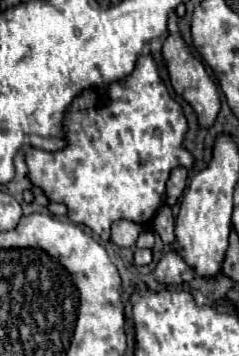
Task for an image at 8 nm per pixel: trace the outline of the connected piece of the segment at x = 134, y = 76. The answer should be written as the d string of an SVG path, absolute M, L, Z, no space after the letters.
M141 55L135 71L109 87L109 105L97 109L95 93L85 91L67 111L67 147L49 153L27 147L25 163L31 183L41 187L51 201L69 207L73 223L89 227L101 239L109 239L113 221L129 219L139 225L153 221L165 197L165 181L177 165L191 167L193 157L181 149L187 121L179 103L171 101L159 79L153 57Z

